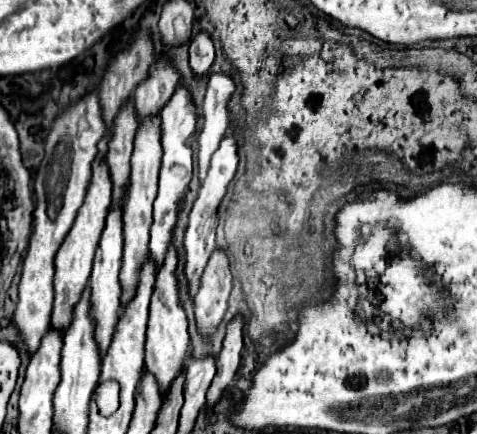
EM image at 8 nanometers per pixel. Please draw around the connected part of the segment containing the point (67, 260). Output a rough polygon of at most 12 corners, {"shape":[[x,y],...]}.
{"shape":[[105,159],[55,257],[51,327],[67,329],[111,205]]}

